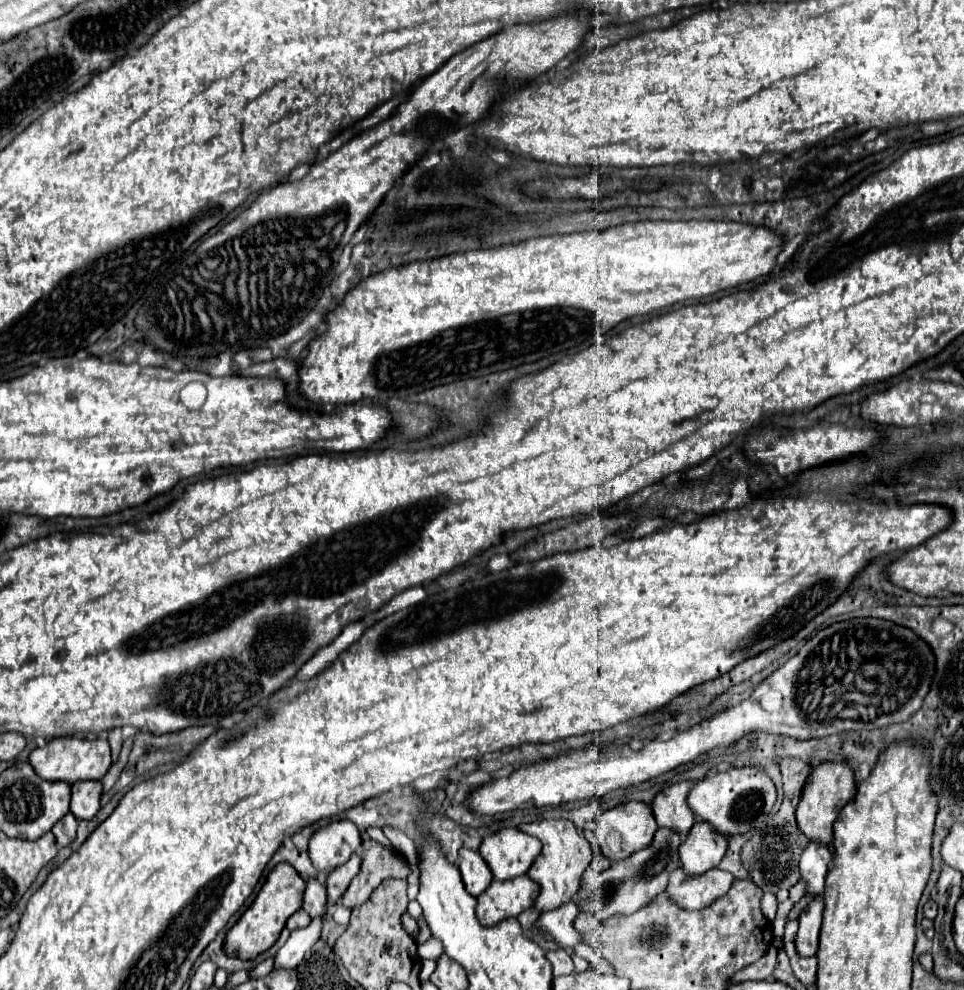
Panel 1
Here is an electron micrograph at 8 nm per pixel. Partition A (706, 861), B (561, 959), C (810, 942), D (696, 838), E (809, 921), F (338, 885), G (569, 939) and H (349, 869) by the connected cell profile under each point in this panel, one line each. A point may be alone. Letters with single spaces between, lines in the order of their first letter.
A D
B
C E
F H
G

